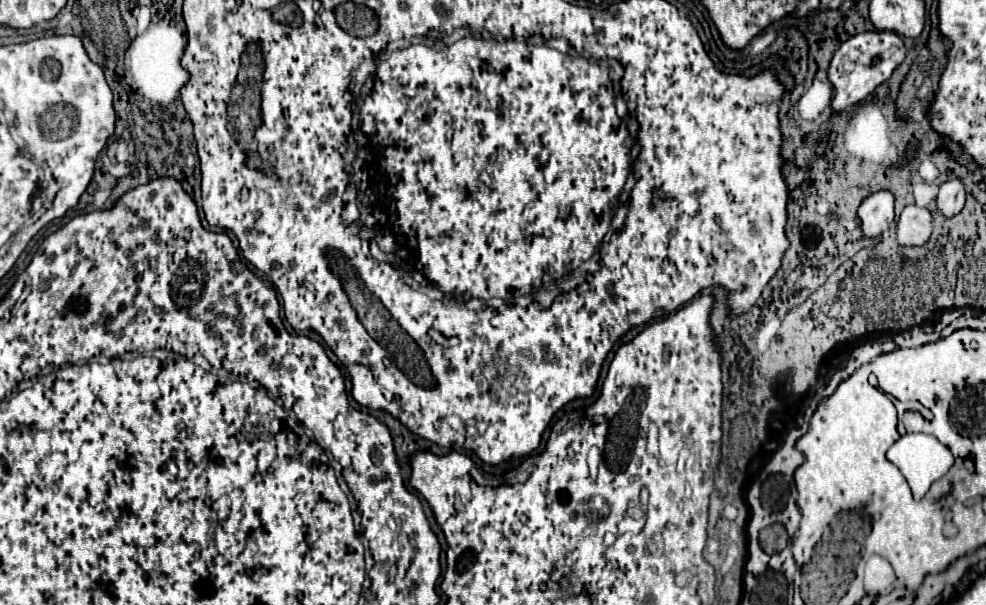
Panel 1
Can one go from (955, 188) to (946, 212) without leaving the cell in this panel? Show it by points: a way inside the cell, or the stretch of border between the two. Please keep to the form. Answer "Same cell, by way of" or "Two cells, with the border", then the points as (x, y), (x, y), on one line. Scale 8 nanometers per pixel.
Same cell, by way of (950, 200)

